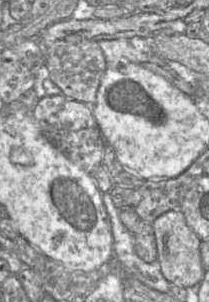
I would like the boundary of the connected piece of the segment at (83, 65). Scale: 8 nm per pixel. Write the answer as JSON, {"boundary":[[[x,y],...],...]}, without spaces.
{"boundary":[[[69,37],[45,49],[47,75],[68,98],[93,106],[101,78],[106,70],[106,60],[97,41],[83,37]]]}

